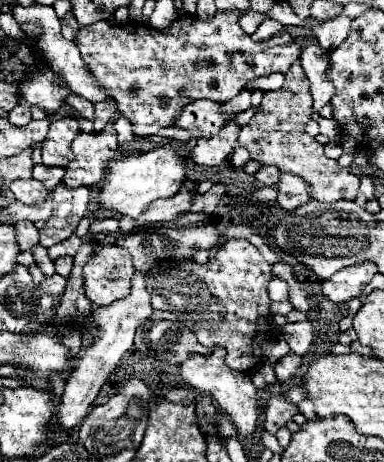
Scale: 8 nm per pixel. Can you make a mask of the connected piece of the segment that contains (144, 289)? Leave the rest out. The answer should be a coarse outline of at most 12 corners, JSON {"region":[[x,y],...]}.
{"region":[[146,275],[126,299],[94,309],[94,343],[68,375],[58,405],[80,425],[102,383],[150,319]]}

